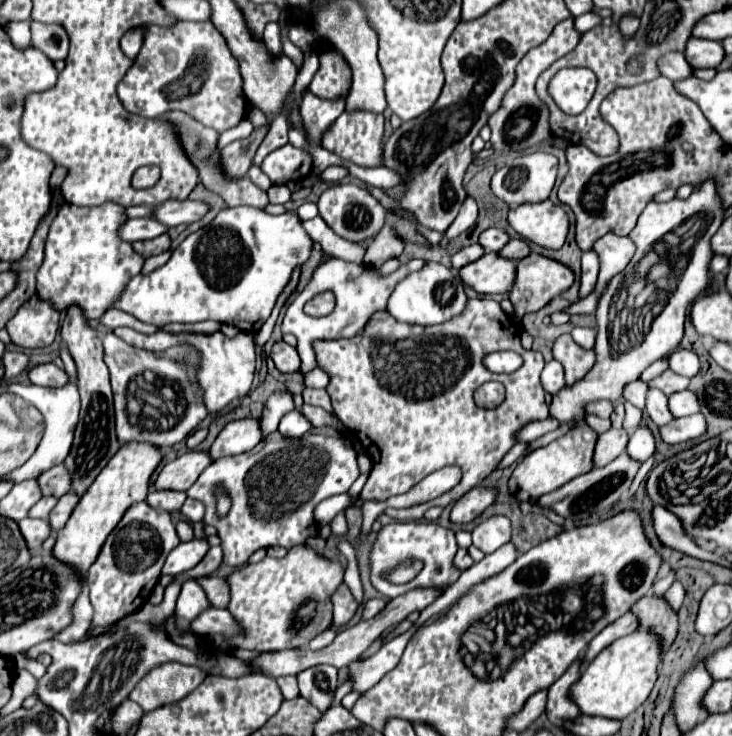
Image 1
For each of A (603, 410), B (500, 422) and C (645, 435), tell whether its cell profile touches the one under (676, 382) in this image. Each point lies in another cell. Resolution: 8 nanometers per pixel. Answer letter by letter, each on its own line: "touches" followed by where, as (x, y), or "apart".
A: apart
B: apart
C: apart

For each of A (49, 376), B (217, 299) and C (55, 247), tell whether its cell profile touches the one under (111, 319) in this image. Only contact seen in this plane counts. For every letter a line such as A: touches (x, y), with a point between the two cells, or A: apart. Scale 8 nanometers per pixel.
A: apart
B: touches (137, 318)
C: touches (105, 312)

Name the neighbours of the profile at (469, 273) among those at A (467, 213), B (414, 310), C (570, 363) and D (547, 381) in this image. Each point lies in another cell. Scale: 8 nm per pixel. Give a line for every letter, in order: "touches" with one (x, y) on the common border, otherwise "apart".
A: apart
B: touches (459, 278)
C: apart
D: apart

